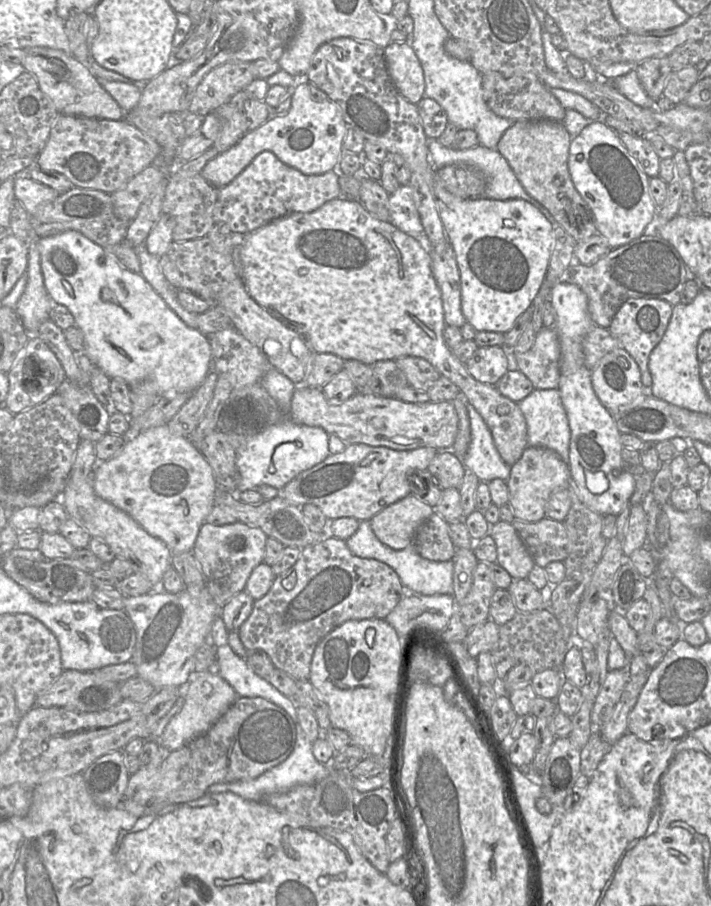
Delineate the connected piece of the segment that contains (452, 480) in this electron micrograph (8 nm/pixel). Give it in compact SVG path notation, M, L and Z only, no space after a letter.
M451 450L438 451L427 468L441 489L459 489L465 470L463 461Z

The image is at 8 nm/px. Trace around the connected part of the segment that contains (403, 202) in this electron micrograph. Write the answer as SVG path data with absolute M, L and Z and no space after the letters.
M400 185L389 195L390 223L400 231L412 236L424 235L424 228L414 204L413 191L409 185Z

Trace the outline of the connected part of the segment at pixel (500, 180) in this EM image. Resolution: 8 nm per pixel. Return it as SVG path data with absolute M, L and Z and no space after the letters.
M428 139L428 151L433 167L437 170L446 165L451 164L464 164L470 165L479 169L486 178L486 187L482 198L495 199L495 200L508 200L508 199L522 199L525 200L536 208L549 220L554 227L558 227L558 222L552 214L537 200L532 198L521 185L515 173L511 169L507 160L499 153L497 149L490 149L482 145L477 145L472 148L457 150L451 147L443 146L438 139Z

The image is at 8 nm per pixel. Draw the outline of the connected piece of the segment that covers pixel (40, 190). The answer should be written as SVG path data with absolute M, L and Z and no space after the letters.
M29 177L14 178L14 194L29 215L40 205L51 202L60 195L56 190Z

